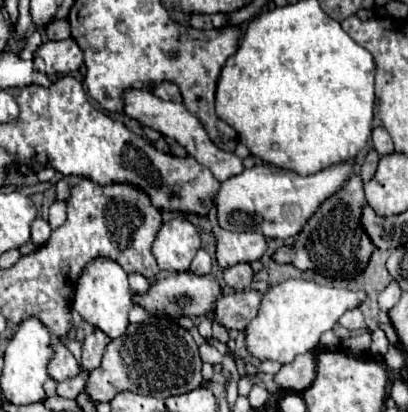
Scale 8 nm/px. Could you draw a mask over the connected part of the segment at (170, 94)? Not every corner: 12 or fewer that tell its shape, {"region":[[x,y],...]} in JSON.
{"region":[[161,82],[153,94],[161,100],[181,102],[181,92],[173,82]]}

